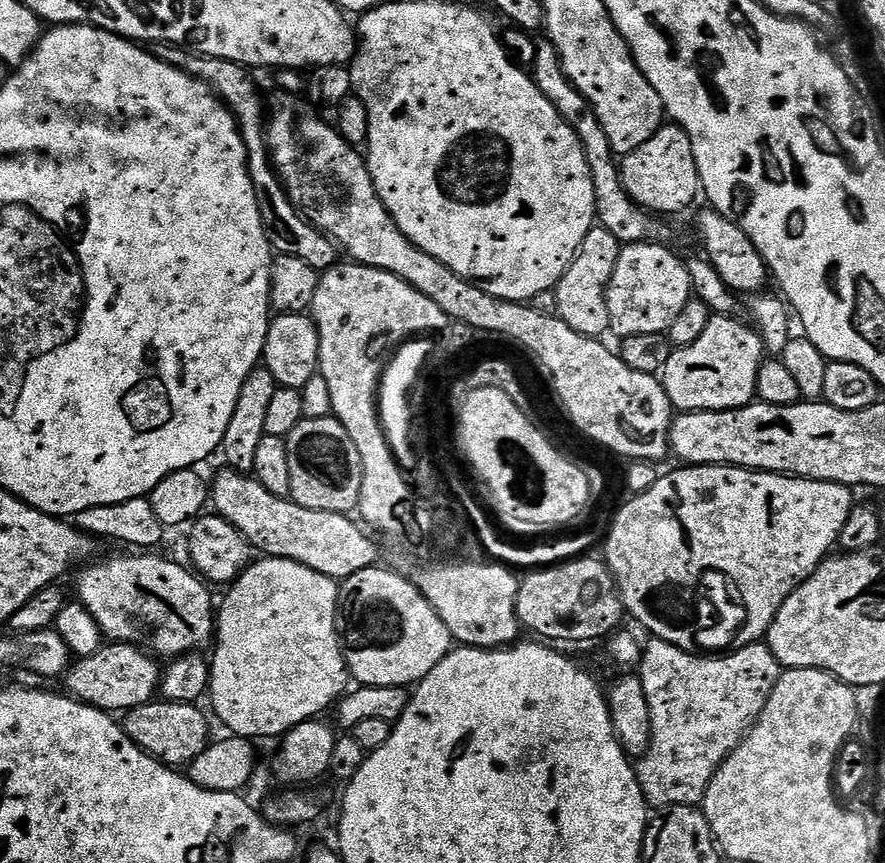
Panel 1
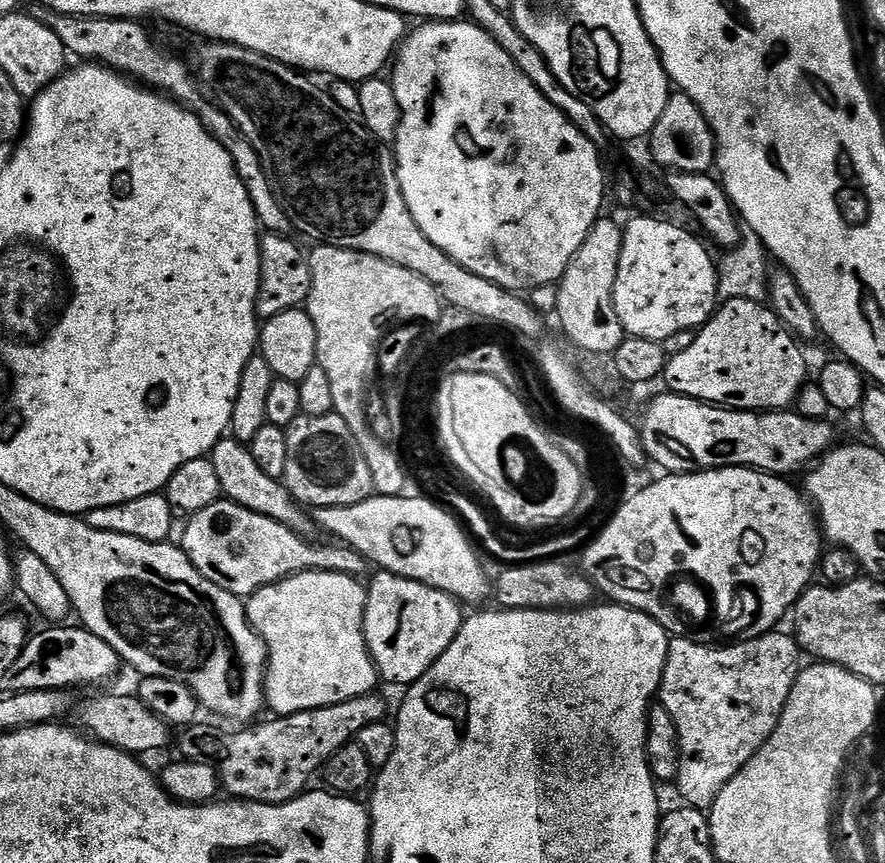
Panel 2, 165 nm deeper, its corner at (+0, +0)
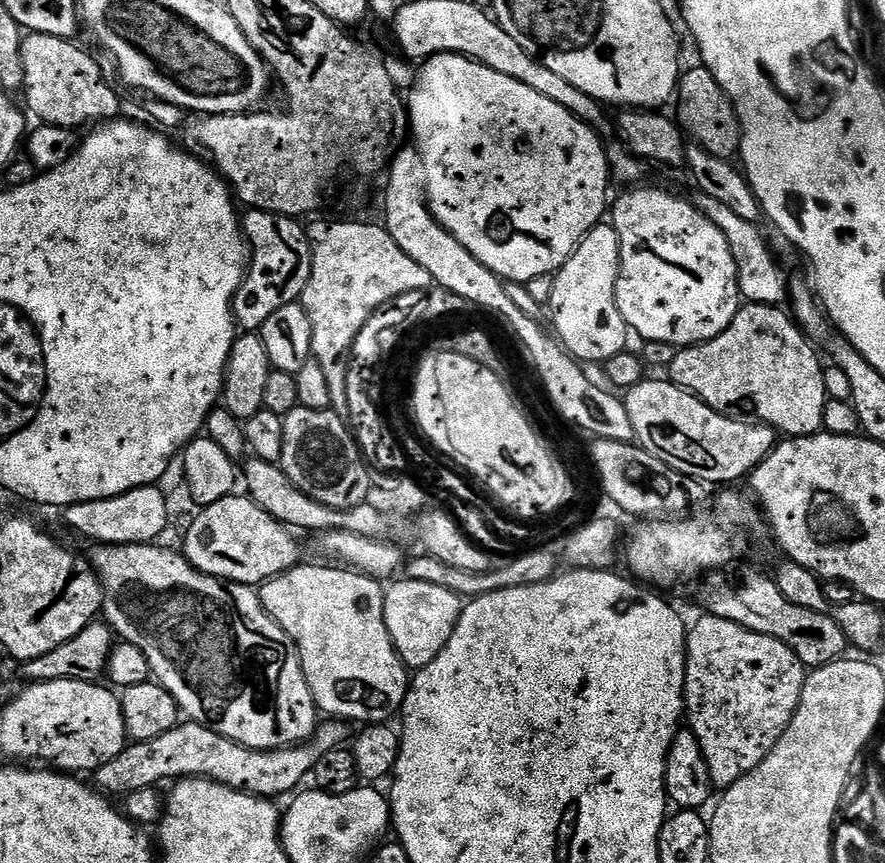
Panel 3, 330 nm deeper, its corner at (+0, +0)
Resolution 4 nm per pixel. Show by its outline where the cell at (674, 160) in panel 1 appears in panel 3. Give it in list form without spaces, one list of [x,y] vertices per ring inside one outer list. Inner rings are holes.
[[[697,66],[689,72],[687,69],[681,75],[675,104],[675,119],[691,143],[702,146],[710,154],[727,161],[731,161],[739,153],[740,120],[736,117],[736,107],[732,105],[722,86],[718,86],[714,74],[710,74],[708,68]]]

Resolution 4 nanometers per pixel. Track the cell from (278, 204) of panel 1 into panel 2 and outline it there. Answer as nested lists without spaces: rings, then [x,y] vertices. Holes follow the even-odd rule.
[[[52,14],[47,17],[46,23],[52,27],[54,34],[62,42],[65,53],[81,56],[84,62],[95,62],[103,64],[114,72],[119,72],[149,89],[161,94],[167,94],[183,108],[188,108],[206,126],[206,130],[214,136],[218,142],[230,154],[246,190],[250,194],[250,202],[256,211],[259,227],[265,233],[277,236],[288,236],[293,231],[290,218],[280,209],[280,203],[272,195],[272,187],[268,181],[268,175],[260,164],[258,154],[254,146],[250,146],[248,139],[240,133],[236,123],[231,120],[211,99],[203,98],[202,85],[194,75],[193,69],[188,68],[176,56],[171,56],[164,48],[159,48],[154,41],[148,37],[148,32],[143,28],[140,20],[115,20],[105,16],[61,16]]]

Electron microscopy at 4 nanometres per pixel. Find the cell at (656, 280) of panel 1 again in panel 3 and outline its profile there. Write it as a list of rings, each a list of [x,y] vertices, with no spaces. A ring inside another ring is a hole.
[[[632,186],[620,197],[615,197],[610,208],[610,223],[615,228],[620,239],[620,273],[616,279],[616,305],[622,314],[622,318],[628,323],[629,329],[633,333],[640,335],[641,341],[653,340],[654,342],[670,342],[675,344],[677,349],[686,348],[693,344],[704,344],[708,340],[718,338],[734,322],[734,318],[740,313],[742,307],[742,297],[738,286],[738,270],[734,262],[734,254],[730,254],[730,242],[726,242],[726,236],[706,214],[702,214],[696,209],[695,203],[691,199],[683,200],[680,196],[675,196],[672,192],[663,192],[660,188],[644,188],[645,186]]]

